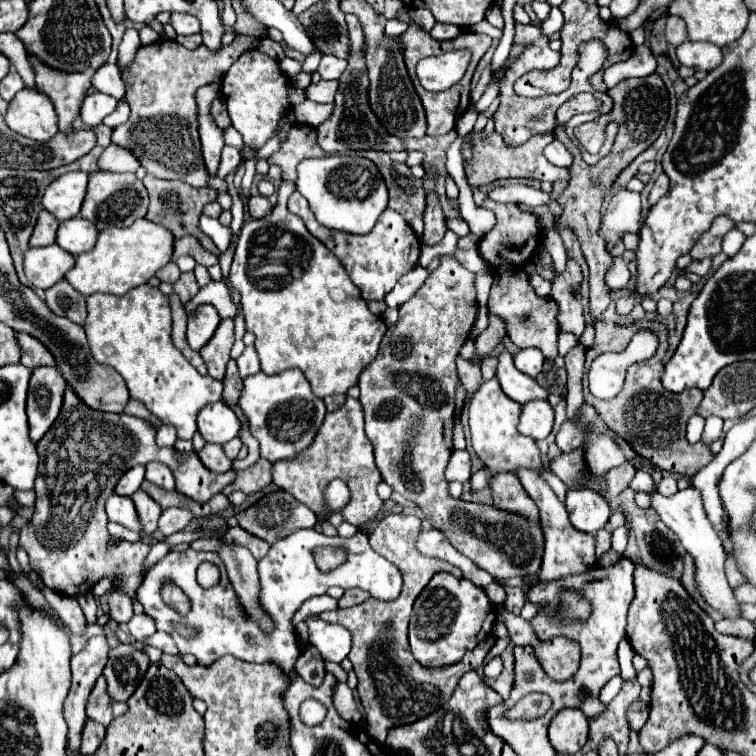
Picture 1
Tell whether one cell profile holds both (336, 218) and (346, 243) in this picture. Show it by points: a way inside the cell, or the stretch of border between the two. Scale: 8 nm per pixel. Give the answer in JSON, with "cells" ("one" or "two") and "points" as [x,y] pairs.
{"cells":"two","points":[[295,191],[298,191],[308,200],[310,208],[320,224],[334,230],[351,232],[352,234],[369,234],[376,225],[380,214],[387,207]]}

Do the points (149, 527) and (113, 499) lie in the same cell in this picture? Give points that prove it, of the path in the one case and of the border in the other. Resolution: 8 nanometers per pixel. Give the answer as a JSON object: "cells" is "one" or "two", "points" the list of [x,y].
{"cells":"two","points":[[130,497],[134,501],[138,522],[141,526],[141,532]]}

